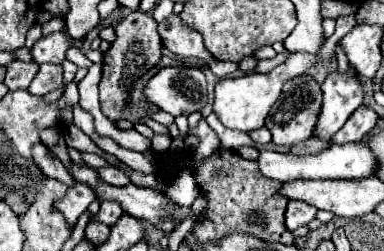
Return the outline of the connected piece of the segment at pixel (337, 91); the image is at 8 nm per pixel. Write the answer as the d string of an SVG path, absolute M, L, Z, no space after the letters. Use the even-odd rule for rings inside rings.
M339 72L329 74L321 84L321 90L323 108L315 126L315 134L323 142L331 142L335 132L361 106L363 90L357 82L357 76L345 76Z

